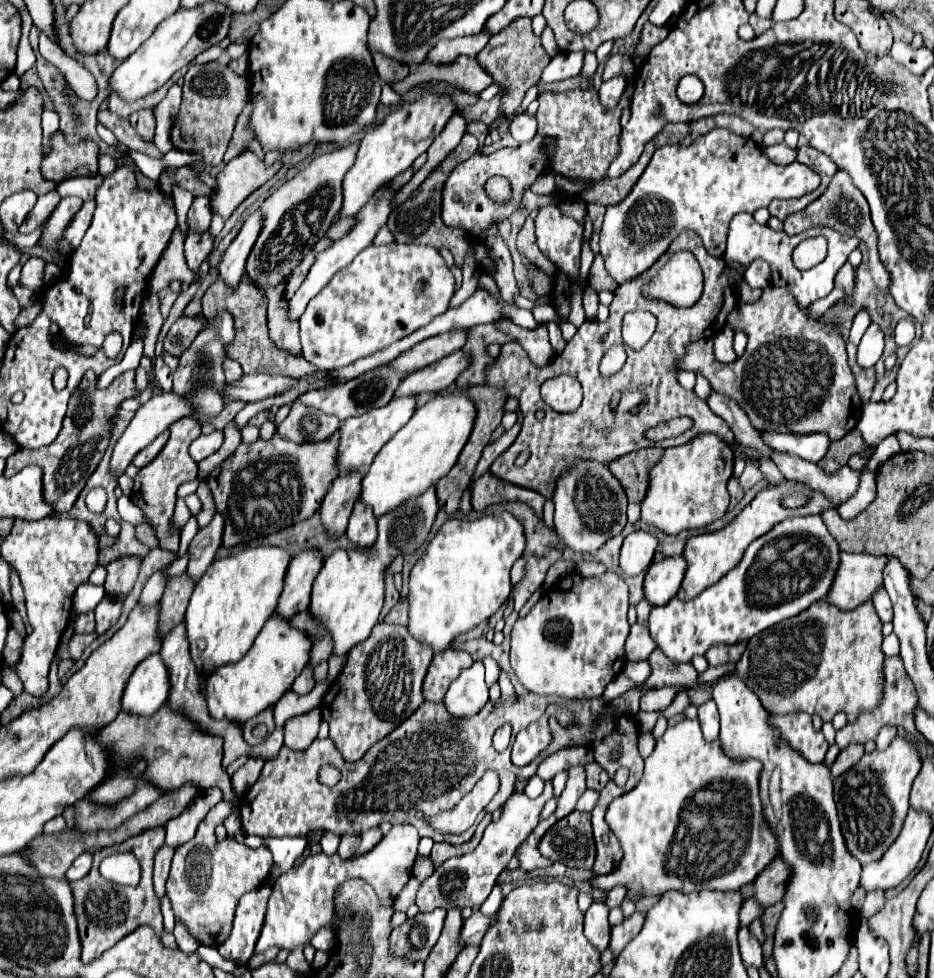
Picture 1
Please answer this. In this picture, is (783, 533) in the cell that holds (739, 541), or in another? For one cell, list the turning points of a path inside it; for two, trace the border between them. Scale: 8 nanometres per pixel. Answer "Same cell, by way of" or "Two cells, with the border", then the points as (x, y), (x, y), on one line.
Two cells, with the border (709, 587), (717, 583), (721, 577), (724, 577), (739, 564), (747, 547), (755, 539), (773, 529), (781, 521), (792, 516), (822, 516)

